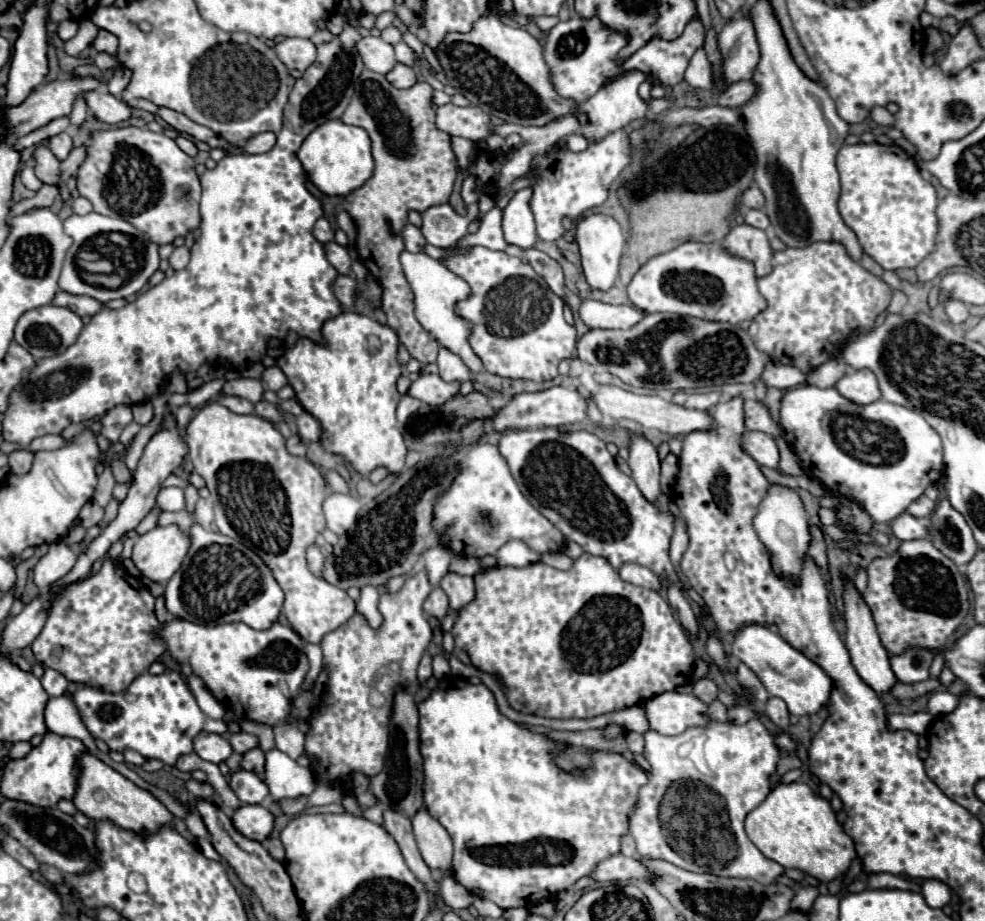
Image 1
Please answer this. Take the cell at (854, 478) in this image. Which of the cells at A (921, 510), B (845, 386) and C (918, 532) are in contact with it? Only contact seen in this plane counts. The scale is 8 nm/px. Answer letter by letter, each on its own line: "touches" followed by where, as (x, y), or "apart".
A: touches (912, 501)
B: touches (851, 400)
C: touches (896, 516)

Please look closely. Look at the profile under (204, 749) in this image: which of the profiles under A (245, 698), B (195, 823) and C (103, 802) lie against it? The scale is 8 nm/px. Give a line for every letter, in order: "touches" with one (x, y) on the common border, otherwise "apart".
A: apart
B: apart
C: apart

